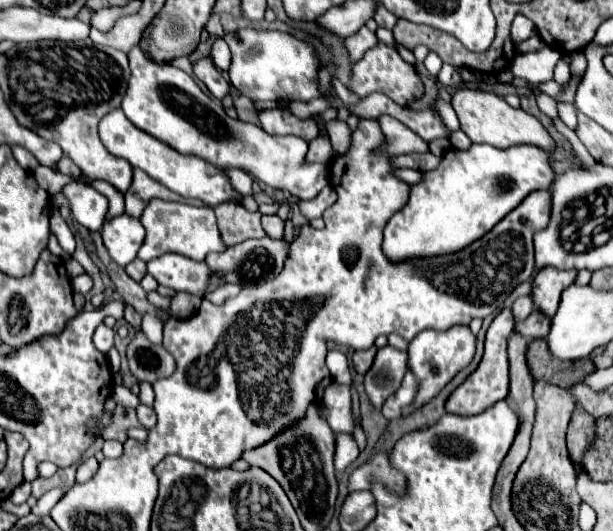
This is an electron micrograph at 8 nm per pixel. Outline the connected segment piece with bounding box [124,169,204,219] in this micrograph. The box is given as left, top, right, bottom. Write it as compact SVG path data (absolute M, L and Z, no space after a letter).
M134 169L134 181L130 185L130 189L126 191L126 213L130 217L136 217L140 219L144 207L148 205L150 199L164 199L164 201L186 201L190 205L204 205L202 201L196 201L196 199L184 199L176 193L172 193L170 189L166 189L162 183L158 183L156 179L148 177L144 171L140 169Z

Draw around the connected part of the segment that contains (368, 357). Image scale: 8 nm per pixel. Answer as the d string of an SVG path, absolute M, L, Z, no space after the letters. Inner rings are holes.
M370 347L370 349L366 349L366 351L354 351L354 357L352 357L354 369L356 369L356 371L368 369L370 363L374 361L374 355L376 355L376 347ZM366 363L368 363L368 365L366 365Z

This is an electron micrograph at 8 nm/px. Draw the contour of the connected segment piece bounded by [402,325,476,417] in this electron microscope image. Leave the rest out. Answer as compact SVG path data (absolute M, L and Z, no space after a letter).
M456 325L448 331L434 331L434 329L420 331L410 341L410 347L408 347L408 365L418 381L418 391L416 391L414 401L402 409L402 417L414 413L416 409L424 407L430 399L434 399L444 389L444 385L452 381L452 377L458 371L470 365L470 361L474 359L474 351L476 351L476 337L464 325Z

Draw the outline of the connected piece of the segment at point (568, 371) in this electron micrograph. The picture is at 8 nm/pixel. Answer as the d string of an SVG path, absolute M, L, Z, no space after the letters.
M536 339L528 345L528 365L532 367L534 379L546 379L558 387L570 389L580 383L586 375L594 373L596 367L590 359L580 361L558 361L548 351L546 339Z

